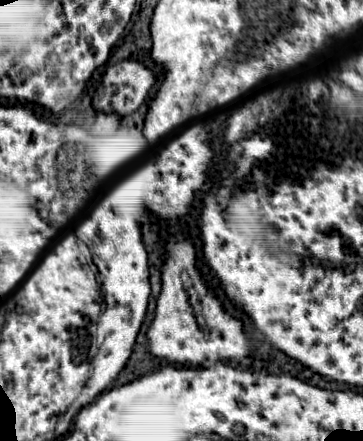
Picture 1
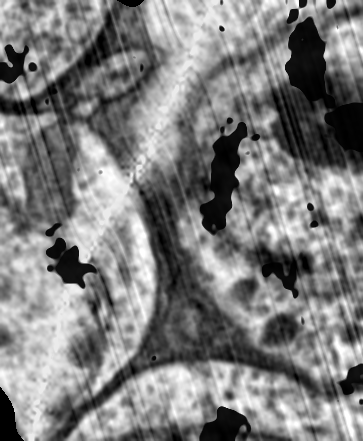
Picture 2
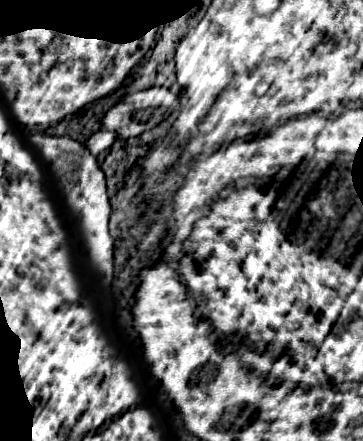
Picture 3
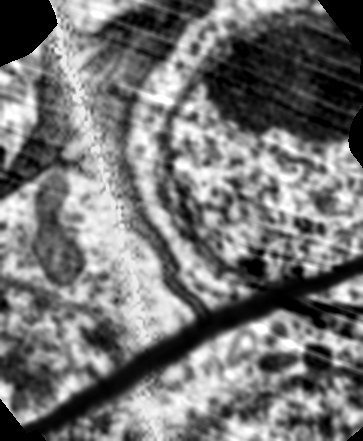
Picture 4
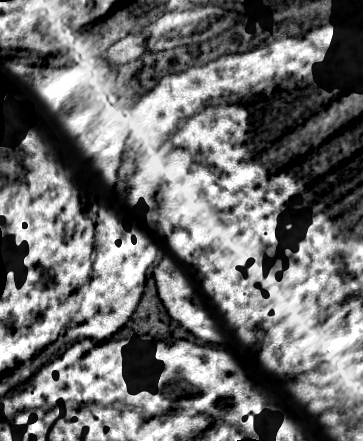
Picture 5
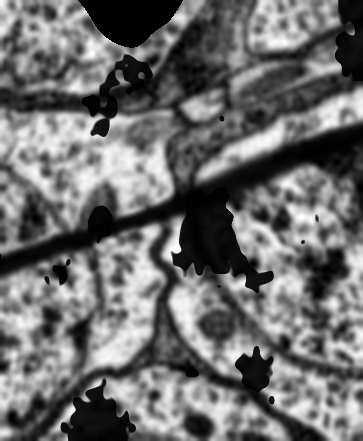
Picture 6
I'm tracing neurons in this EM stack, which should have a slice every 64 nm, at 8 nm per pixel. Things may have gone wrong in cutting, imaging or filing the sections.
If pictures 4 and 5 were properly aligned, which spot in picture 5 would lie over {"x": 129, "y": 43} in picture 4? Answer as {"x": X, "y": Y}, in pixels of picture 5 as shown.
{"x": 213, "y": 33}

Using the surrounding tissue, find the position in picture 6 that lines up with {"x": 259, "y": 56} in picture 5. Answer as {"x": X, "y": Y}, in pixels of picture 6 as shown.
{"x": 318, "y": 116}

